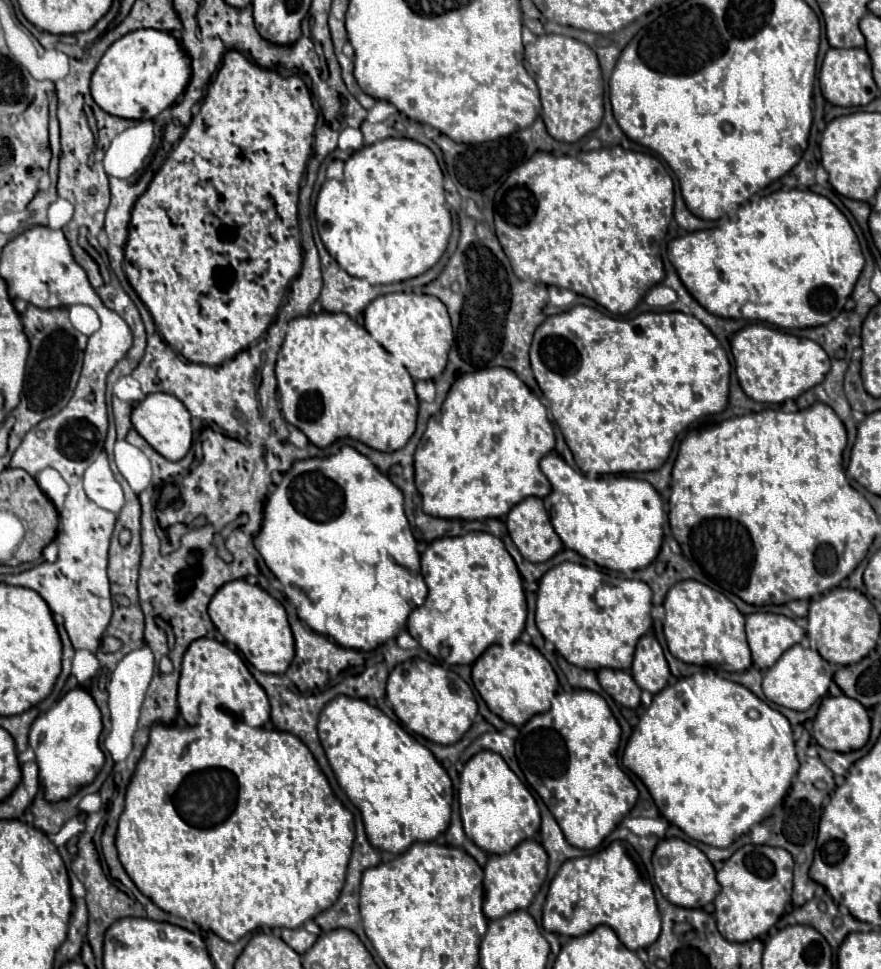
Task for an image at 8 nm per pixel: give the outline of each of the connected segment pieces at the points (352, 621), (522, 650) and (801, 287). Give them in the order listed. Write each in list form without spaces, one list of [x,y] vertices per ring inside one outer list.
[[[342,447],[336,455],[328,457],[328,459],[304,459],[304,461],[296,461],[292,465],[292,469],[288,473],[284,473],[284,479],[280,485],[276,485],[274,493],[268,495],[268,501],[264,505],[264,521],[262,521],[262,529],[260,533],[254,537],[254,545],[258,549],[258,553],[262,555],[262,559],[266,561],[268,569],[276,575],[276,579],[288,589],[294,591],[294,587],[298,587],[304,595],[288,595],[290,601],[296,605],[298,617],[316,633],[322,633],[326,637],[330,637],[336,645],[342,645],[344,649],[362,649],[362,651],[372,651],[376,647],[380,647],[382,643],[386,643],[388,639],[394,639],[404,627],[406,627],[406,619],[408,615],[420,607],[426,599],[428,587],[420,575],[420,555],[416,551],[416,539],[410,523],[404,515],[404,495],[402,491],[386,477],[382,475],[372,463],[370,459],[366,459],[364,455],[360,455],[354,447]]]
[[[516,641],[510,647],[490,645],[472,665],[472,681],[488,709],[514,727],[522,727],[532,715],[546,713],[558,689],[552,665],[534,645],[524,641]]]
[[[802,189],[748,201],[718,227],[670,241],[668,259],[688,293],[708,313],[766,321],[784,329],[832,321],[864,269],[858,237],[844,213],[826,197]]]

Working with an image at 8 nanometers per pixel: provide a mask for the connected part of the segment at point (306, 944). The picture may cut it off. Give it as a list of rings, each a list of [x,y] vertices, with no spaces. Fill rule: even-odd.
[[[298,927],[298,929],[282,929],[280,931],[280,937],[296,951],[296,953],[304,953],[306,949],[310,949],[310,945],[314,945],[316,941],[316,935],[308,933],[304,927]]]

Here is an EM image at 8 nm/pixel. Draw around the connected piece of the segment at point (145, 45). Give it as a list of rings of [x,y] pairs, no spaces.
[[[136,29],[114,41],[108,51],[102,55],[94,75],[92,75],[92,97],[94,101],[110,115],[124,117],[124,119],[154,119],[160,115],[164,109],[172,107],[174,101],[186,91],[186,85],[190,83],[190,55],[182,49],[180,41],[168,33],[168,31],[158,31],[158,29]]]

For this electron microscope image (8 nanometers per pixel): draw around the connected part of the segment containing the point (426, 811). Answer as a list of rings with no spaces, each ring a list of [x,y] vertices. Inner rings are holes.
[[[340,695],[322,709],[318,735],[338,785],[362,813],[374,849],[400,855],[416,841],[434,841],[448,829],[454,797],[448,773],[422,743],[378,707]]]

